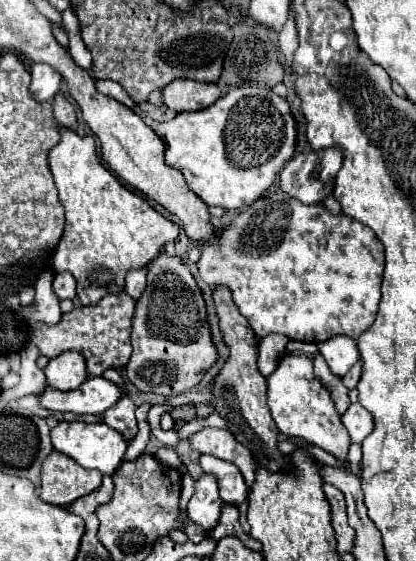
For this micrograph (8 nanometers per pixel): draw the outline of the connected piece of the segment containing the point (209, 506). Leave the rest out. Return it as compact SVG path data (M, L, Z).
M202 474L198 480L194 480L194 494L188 502L190 520L208 532L218 522L220 506L222 506L222 500L218 494L216 476Z

